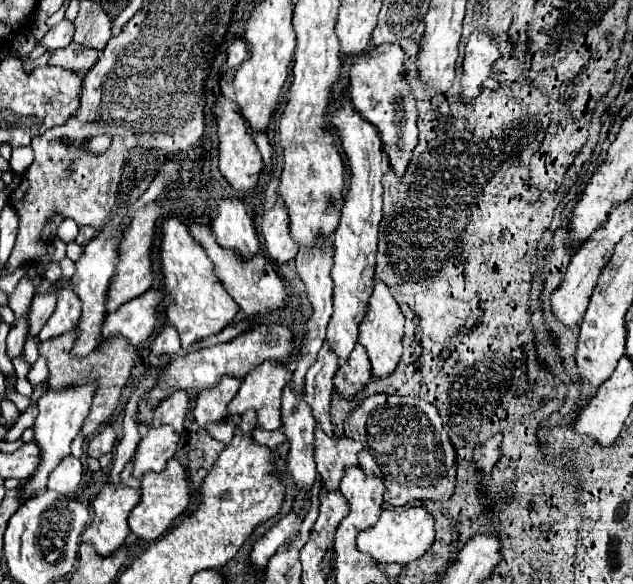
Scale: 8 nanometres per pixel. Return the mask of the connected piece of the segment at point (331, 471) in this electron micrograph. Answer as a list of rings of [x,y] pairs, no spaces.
[[[320,427],[316,429],[316,465],[326,491],[338,491],[346,467],[360,467],[358,453],[364,449],[362,443],[348,437],[328,437]]]

